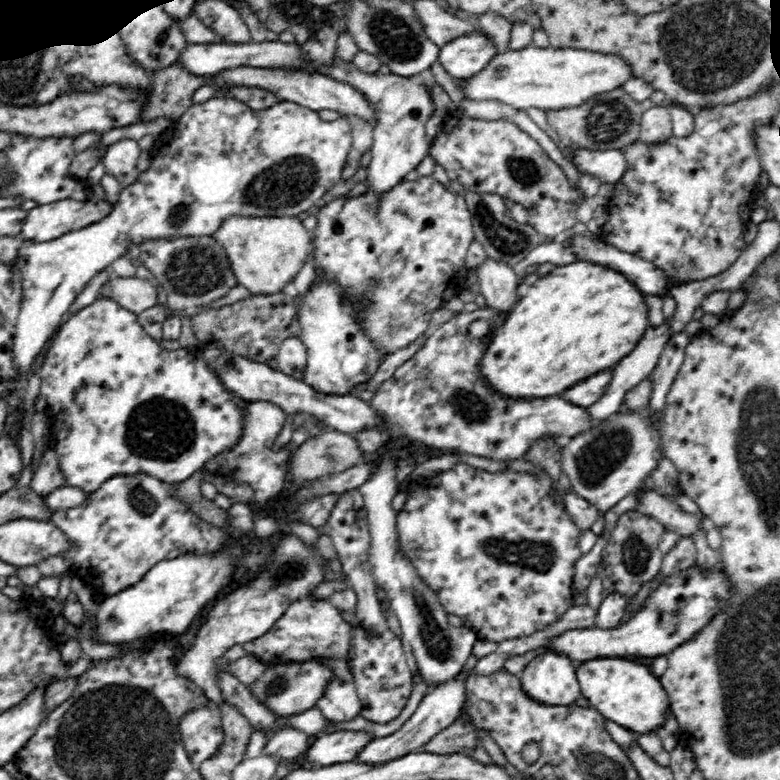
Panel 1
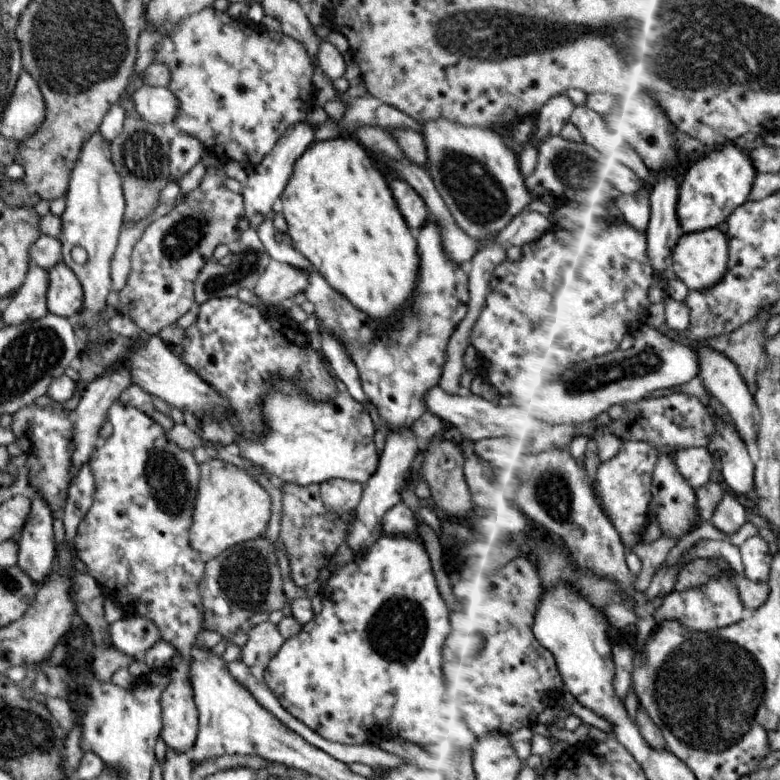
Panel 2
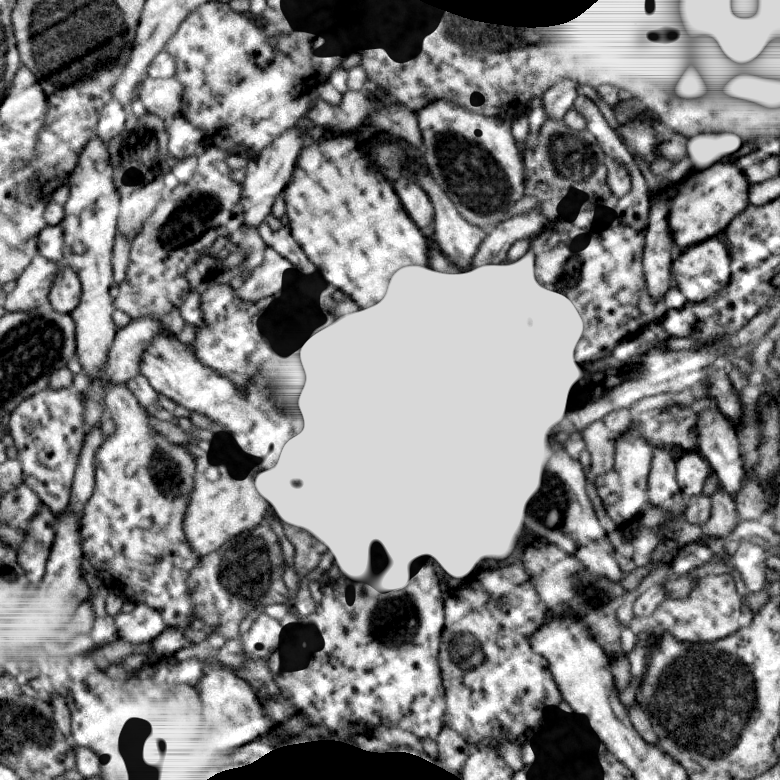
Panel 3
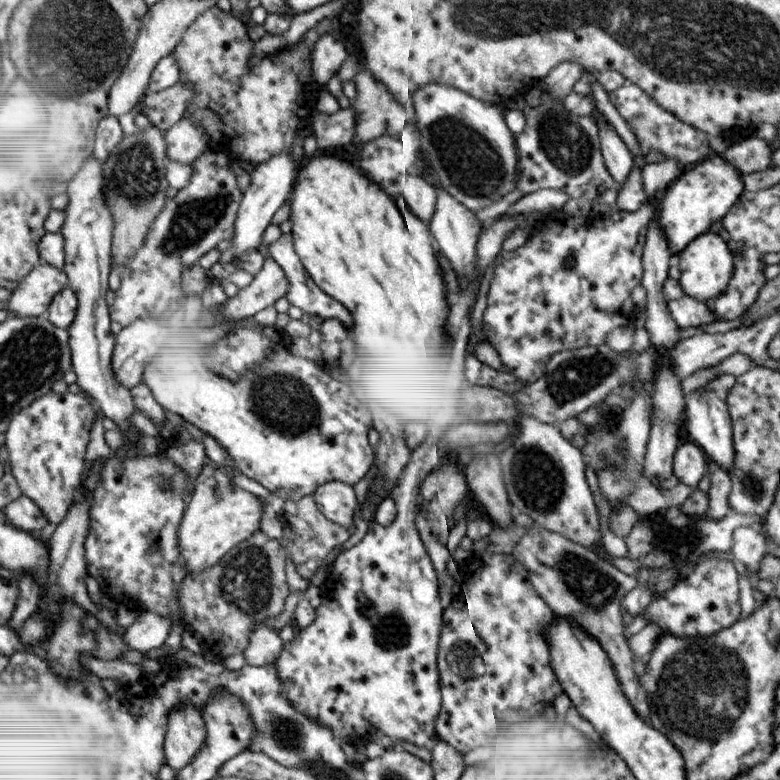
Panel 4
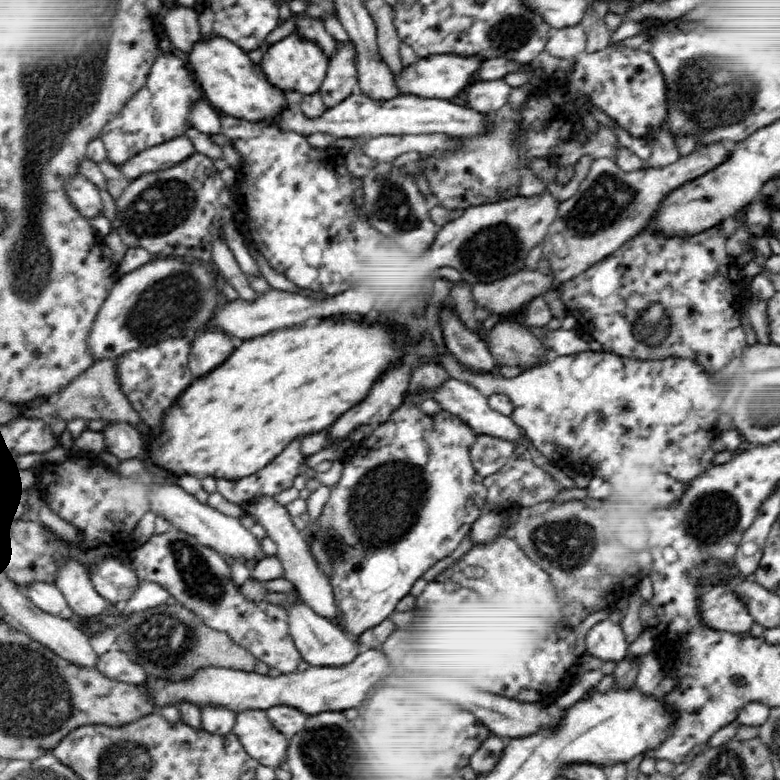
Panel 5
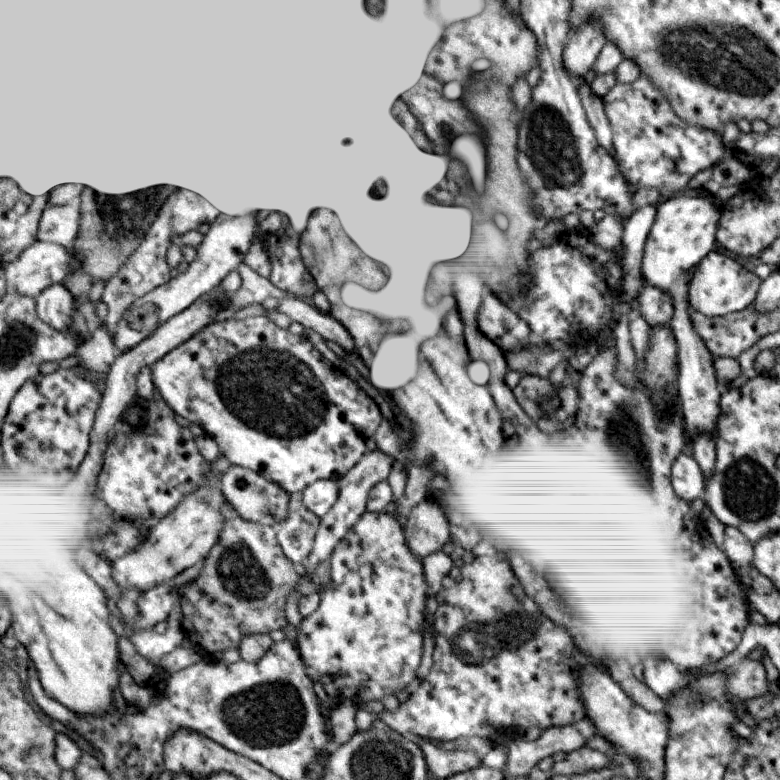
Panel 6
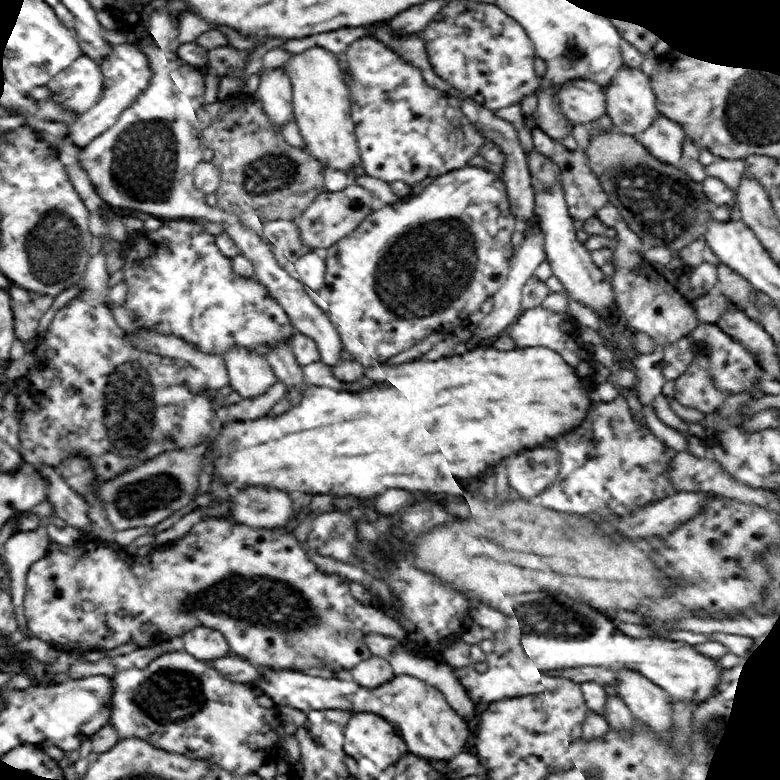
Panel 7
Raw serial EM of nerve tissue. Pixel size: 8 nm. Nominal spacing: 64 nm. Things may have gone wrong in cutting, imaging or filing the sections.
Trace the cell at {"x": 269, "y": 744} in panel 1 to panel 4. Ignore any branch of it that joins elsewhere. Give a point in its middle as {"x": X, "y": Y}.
{"x": 719, "y": 496}

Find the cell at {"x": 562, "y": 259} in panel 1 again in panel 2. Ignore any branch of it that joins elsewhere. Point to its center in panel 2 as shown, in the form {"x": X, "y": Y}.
{"x": 396, "y": 371}

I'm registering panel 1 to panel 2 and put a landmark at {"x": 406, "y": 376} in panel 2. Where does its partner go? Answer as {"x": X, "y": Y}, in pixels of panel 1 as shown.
{"x": 414, "y": 406}

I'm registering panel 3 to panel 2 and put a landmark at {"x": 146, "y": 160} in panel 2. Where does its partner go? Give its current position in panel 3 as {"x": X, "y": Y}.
{"x": 148, "y": 152}

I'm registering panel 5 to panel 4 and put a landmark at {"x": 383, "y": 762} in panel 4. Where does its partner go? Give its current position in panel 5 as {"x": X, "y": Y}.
{"x": 751, "y": 414}

